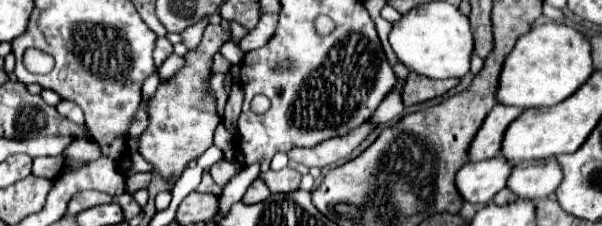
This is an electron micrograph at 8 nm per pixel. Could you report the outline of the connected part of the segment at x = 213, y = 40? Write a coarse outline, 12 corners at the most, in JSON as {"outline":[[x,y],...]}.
{"outline":[[208,24],[148,102],[138,152],[176,180],[220,116],[208,80],[228,30]]}

